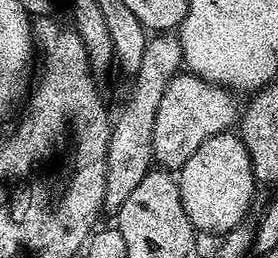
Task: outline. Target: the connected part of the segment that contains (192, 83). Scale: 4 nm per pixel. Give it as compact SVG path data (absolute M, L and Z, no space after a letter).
M189 71L177 73L166 87L162 95L162 103L158 105L158 115L154 117L154 143L152 155L157 166L169 171L179 171L217 131L228 131L237 124L238 107L231 92L220 84L204 81Z

